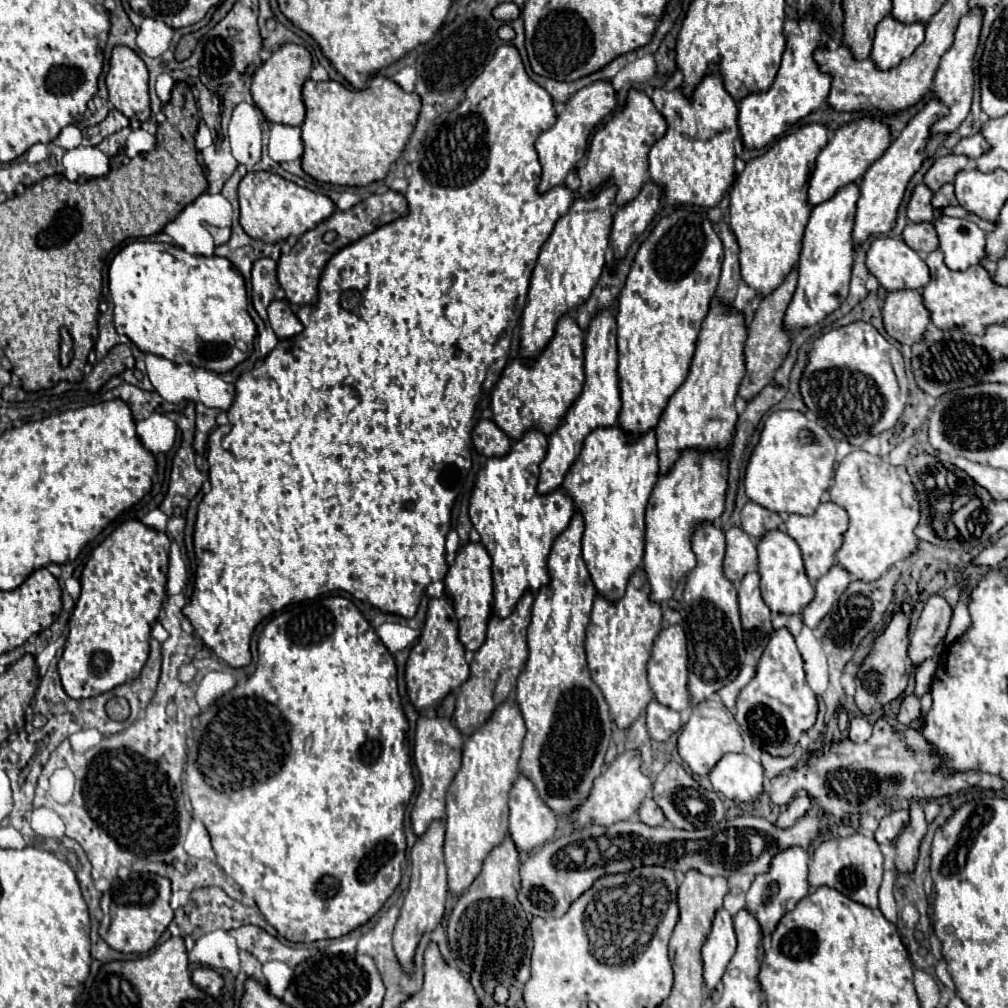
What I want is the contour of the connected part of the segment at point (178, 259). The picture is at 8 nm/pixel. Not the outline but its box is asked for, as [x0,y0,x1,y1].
[109,242,255,372]

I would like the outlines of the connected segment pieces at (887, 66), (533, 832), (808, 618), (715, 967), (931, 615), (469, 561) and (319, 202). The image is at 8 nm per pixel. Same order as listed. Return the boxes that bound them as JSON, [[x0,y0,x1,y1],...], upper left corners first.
[[871,16,923,70],[509,776,557,852],[801,566,853,628],[703,908,737,992],[909,596,953,668],[445,544,493,650],[239,172,335,244]]

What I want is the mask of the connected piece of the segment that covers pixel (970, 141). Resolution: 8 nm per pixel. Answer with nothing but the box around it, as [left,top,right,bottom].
[953,134,989,160]

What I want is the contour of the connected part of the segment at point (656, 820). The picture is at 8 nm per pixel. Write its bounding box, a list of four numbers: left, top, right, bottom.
[639,796,665,826]

